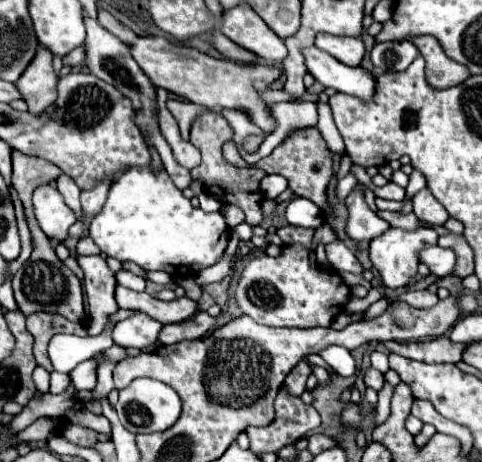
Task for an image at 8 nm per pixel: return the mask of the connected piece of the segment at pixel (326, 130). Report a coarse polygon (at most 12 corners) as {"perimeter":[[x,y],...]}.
{"perimeter":[[325,102],[319,106],[319,124],[327,148],[345,156],[345,144],[333,124],[331,108]]}

